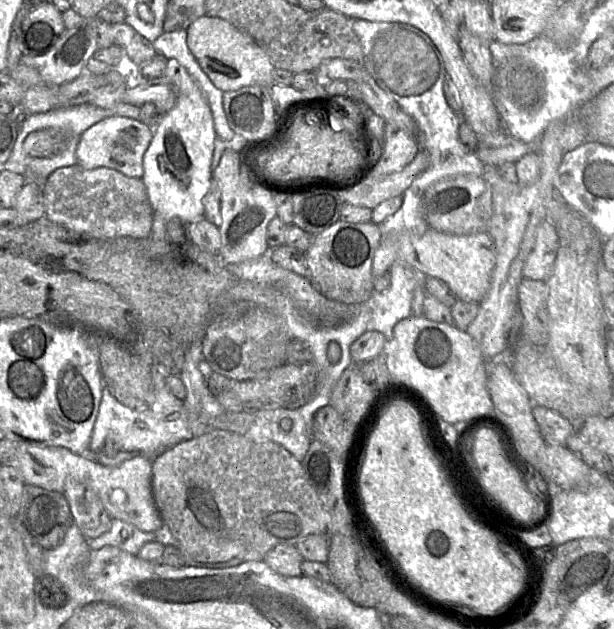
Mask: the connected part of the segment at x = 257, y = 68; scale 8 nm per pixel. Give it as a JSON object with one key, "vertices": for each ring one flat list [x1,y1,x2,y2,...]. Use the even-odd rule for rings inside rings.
{"vertices":[[210,16,196,19,187,29,187,45,202,70,221,91,233,91,242,87,261,85,271,87,272,64,267,53,246,33,231,23]]}

